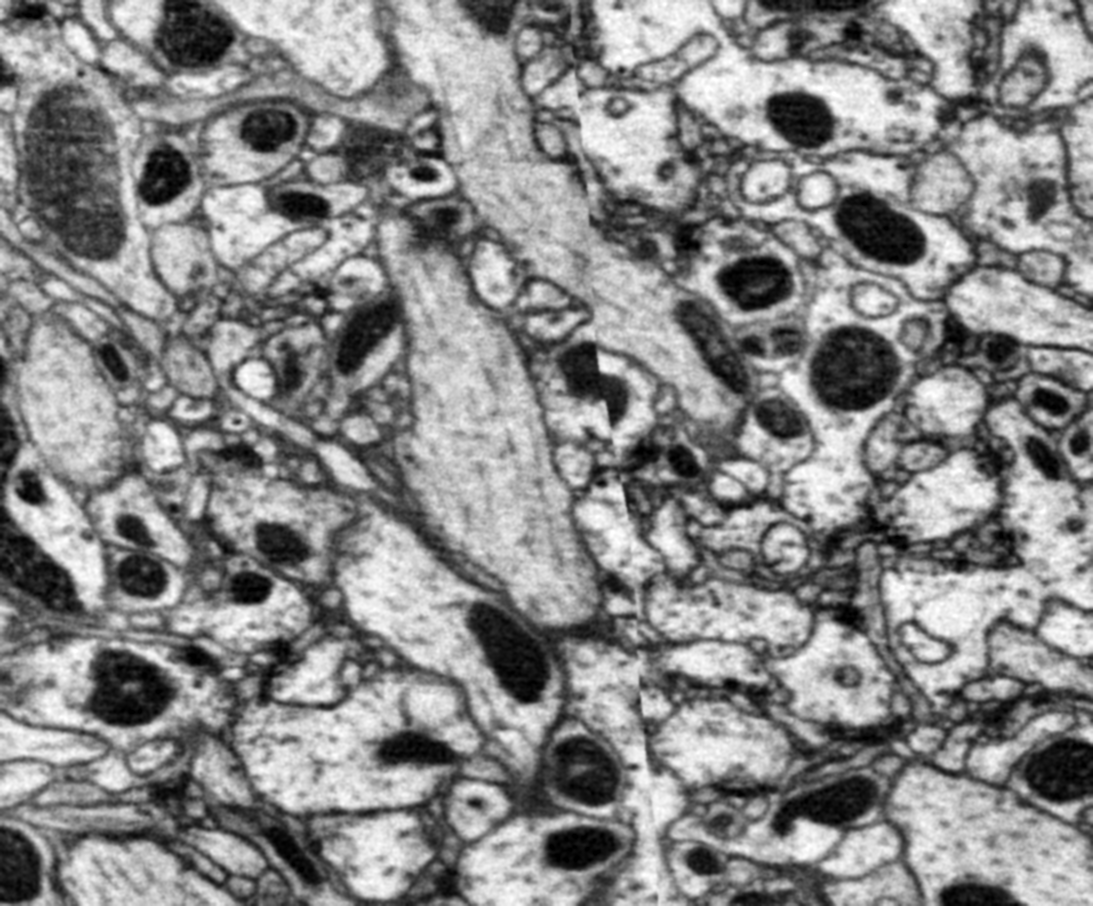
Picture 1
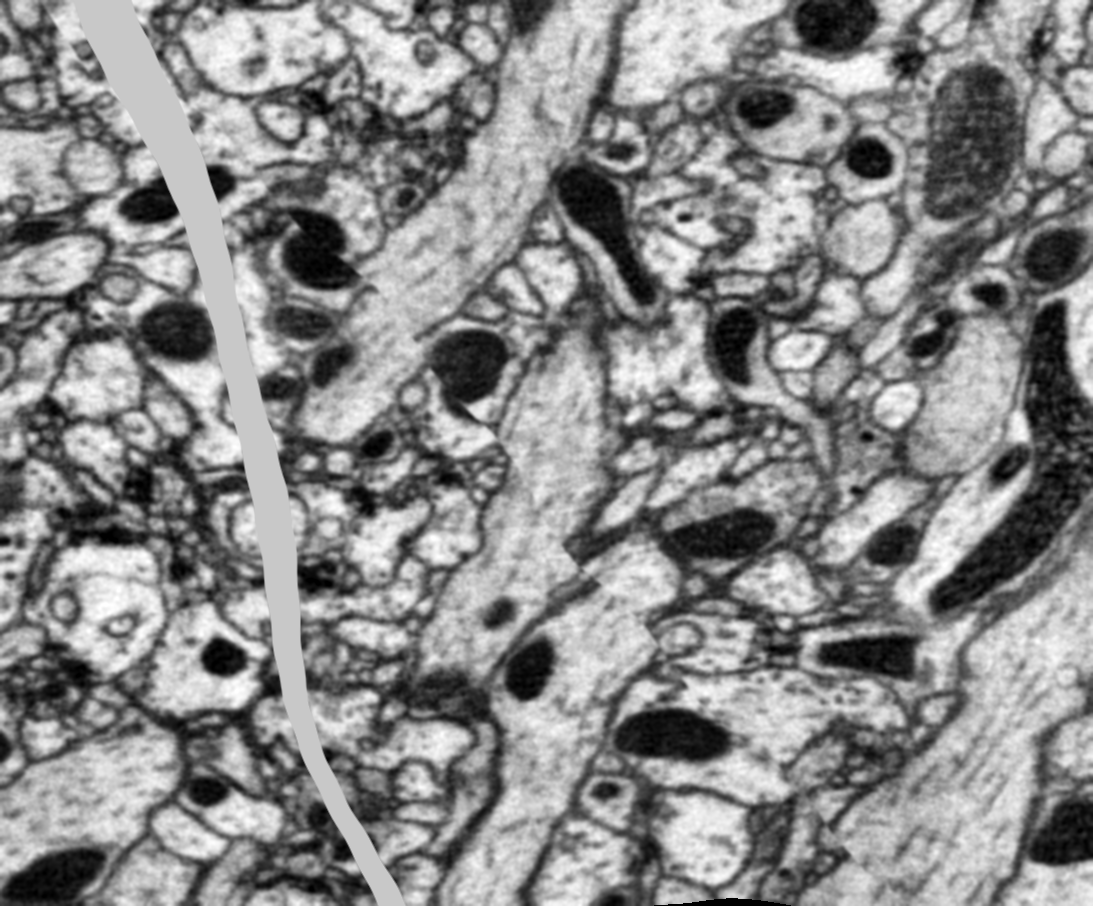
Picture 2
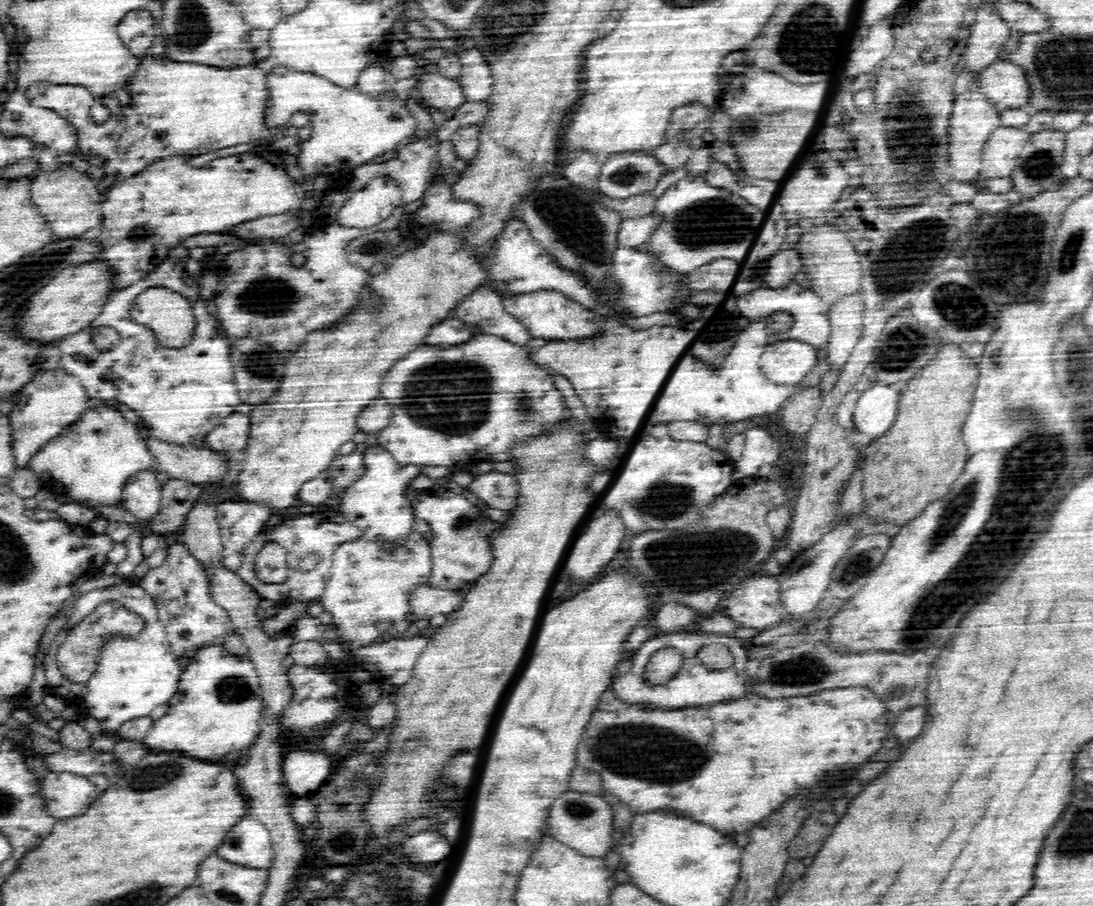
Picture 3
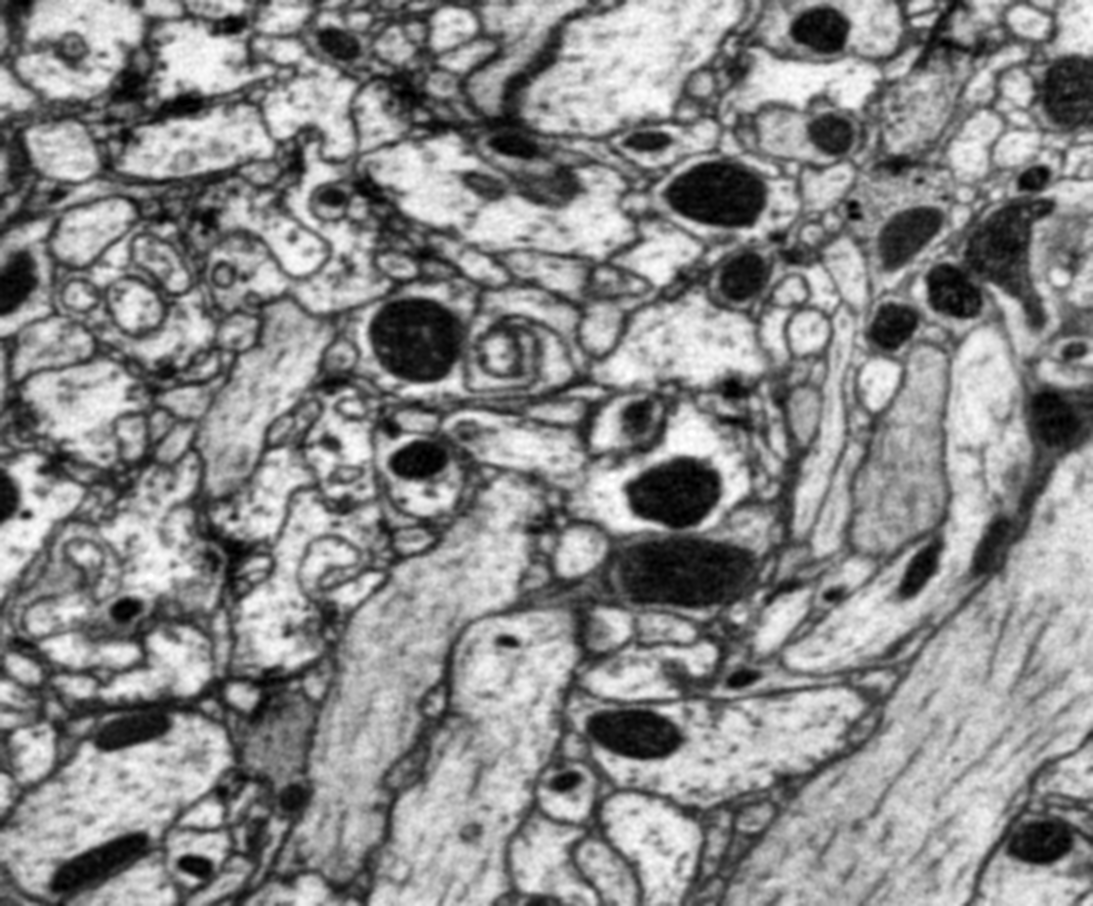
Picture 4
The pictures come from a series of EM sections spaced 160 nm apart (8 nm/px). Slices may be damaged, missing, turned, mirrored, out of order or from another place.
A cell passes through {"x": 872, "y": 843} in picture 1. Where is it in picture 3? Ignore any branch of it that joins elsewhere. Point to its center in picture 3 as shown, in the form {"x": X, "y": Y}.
{"x": 235, "y": 888}

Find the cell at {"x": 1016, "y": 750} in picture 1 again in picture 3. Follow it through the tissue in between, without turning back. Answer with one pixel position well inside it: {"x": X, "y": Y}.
{"x": 67, "y": 795}

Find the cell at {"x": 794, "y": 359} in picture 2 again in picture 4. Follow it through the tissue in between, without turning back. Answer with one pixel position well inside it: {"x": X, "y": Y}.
{"x": 808, "y": 332}

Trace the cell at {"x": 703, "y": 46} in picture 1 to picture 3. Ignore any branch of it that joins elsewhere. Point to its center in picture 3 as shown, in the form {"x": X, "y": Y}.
{"x": 351, "y": 129}

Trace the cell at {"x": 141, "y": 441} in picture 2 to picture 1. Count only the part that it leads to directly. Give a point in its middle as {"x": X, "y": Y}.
{"x": 920, "y": 456}

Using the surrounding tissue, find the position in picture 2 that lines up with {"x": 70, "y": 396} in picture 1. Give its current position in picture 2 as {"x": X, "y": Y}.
{"x": 978, "y": 359}

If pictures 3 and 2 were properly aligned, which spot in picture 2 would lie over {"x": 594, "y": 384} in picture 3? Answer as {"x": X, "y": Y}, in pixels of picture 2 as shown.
{"x": 599, "y": 361}

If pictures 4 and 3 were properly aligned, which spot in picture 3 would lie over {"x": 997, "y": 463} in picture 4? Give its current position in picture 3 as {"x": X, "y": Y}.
{"x": 1014, "y": 467}

